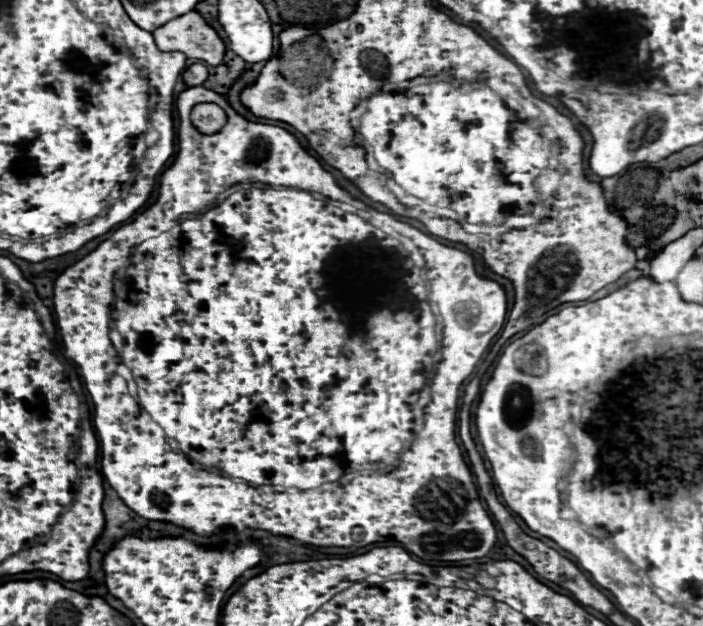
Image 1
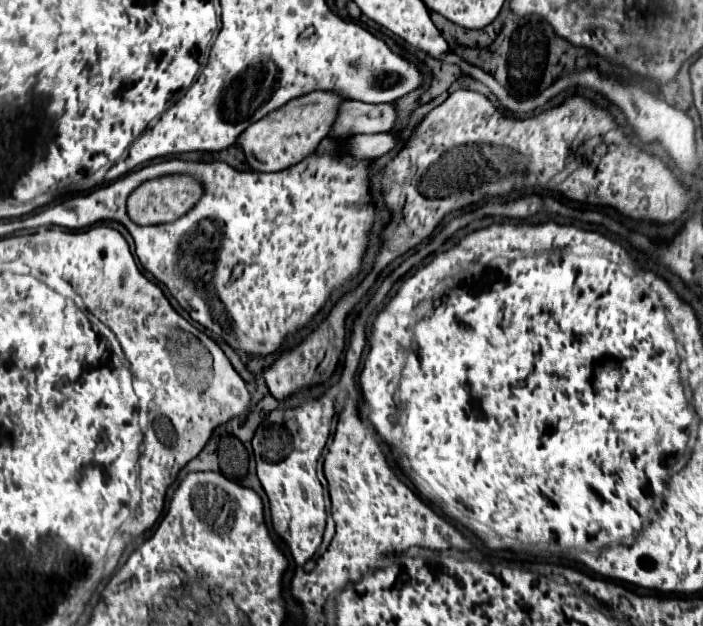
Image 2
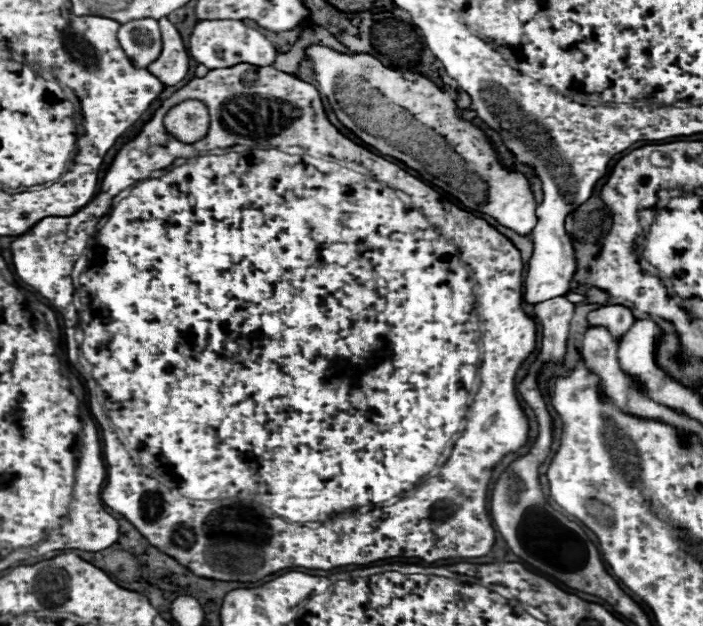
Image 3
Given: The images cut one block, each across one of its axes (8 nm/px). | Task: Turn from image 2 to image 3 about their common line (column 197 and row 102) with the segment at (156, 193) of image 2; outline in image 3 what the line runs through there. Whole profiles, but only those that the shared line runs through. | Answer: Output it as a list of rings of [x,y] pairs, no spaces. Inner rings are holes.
[[[184,100],[170,108],[170,112],[164,116],[164,128],[180,142],[192,144],[202,140],[208,134],[210,126],[210,114],[206,104],[198,100]]]

